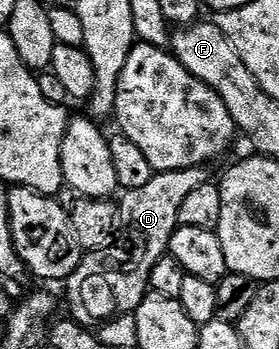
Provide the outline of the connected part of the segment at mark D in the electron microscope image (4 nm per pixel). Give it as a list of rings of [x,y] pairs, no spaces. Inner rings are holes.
[[[201,166],[158,172],[152,175],[146,186],[124,192],[119,201],[120,223],[118,239],[109,248],[85,254],[74,274],[66,281],[68,287],[68,308],[73,317],[85,326],[99,326],[121,314],[135,313],[136,308],[149,295],[150,270],[154,262],[168,250],[168,243],[174,230],[180,224],[178,210],[190,190],[209,183],[209,169]]]

